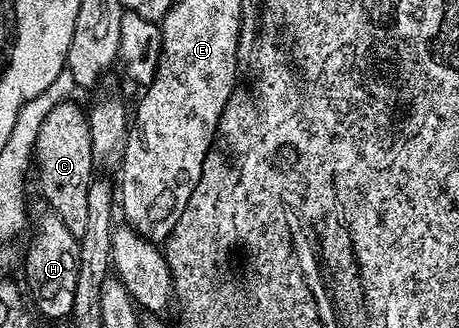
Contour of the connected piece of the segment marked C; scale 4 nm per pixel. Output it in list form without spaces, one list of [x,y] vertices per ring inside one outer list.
[[[65,100],[56,105],[39,129],[38,139],[33,150],[34,162],[38,168],[40,190],[47,207],[66,224],[70,234],[77,240],[84,236],[87,229],[87,197],[89,184],[94,180],[92,168],[95,160],[91,152],[91,132],[87,113]]]

